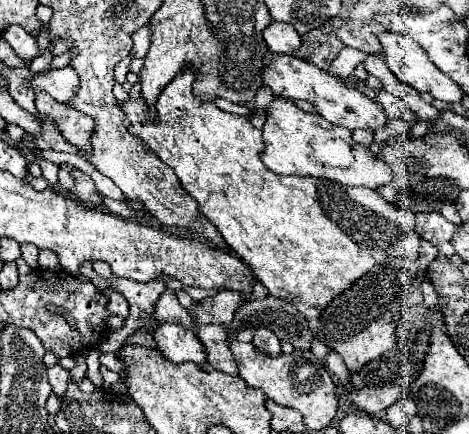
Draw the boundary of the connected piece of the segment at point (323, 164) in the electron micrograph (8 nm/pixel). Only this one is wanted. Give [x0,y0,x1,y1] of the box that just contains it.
[262,100,394,190]

